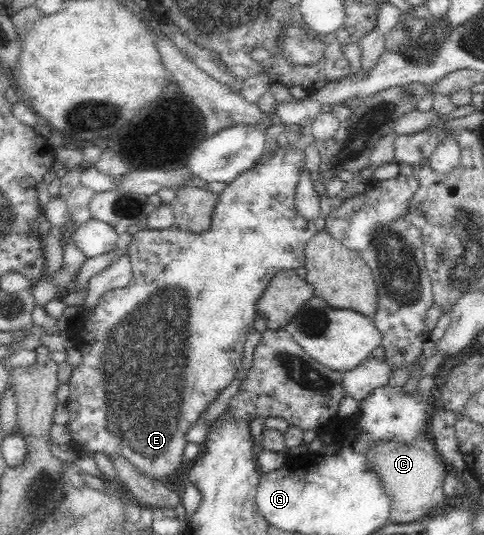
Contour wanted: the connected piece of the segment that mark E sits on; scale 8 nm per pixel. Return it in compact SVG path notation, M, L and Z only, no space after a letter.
M284 140L280 149L269 160L260 163L258 160L254 167L240 174L233 182L219 194L219 202L214 209L211 228L206 233L185 232L175 225L168 229L141 230L131 236L132 241L126 248L132 267L132 278L127 286L106 292L92 312L82 312L82 318L74 322L72 332L76 339L75 347L82 354L82 361L74 367L69 385L69 400L65 409L70 416L67 422L72 446L76 452L86 454L90 458L98 452L105 454L110 461L116 456L125 458L136 470L144 476L154 480L166 480L170 476L176 476L182 470L184 447L187 445L187 432L198 423L204 410L210 402L218 398L218 394L234 380L236 372L242 368L242 352L246 336L254 329L256 304L269 285L272 277L282 269L300 269L305 266L305 248L307 243L318 233L314 221L305 220L295 210L295 189L299 179L301 167L305 167L304 146L301 143L289 145Z

